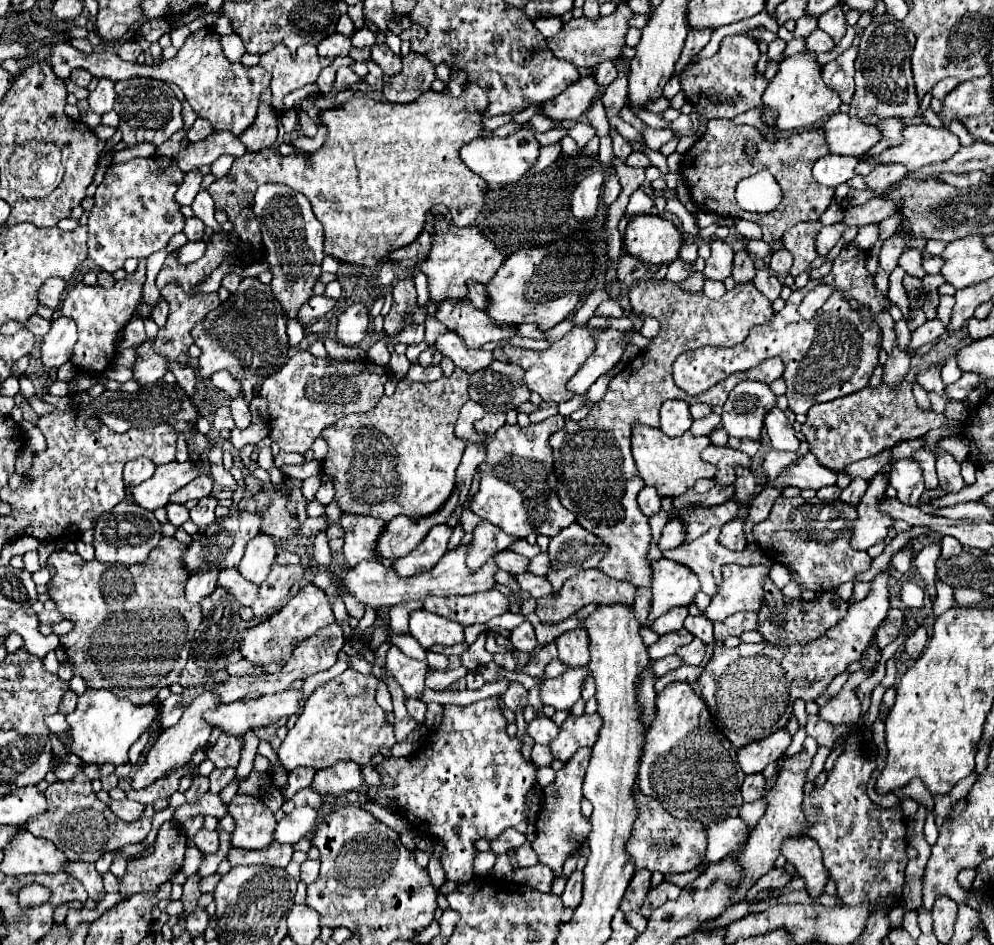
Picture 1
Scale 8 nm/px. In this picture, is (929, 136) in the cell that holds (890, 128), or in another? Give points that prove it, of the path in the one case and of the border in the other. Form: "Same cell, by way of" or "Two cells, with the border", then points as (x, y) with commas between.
Two cells, with the border (871, 157), (878, 157), (883, 151), (886, 151), (891, 147), (896, 147), (897, 145), (900, 145), (903, 140), (902, 130), (906, 126)

